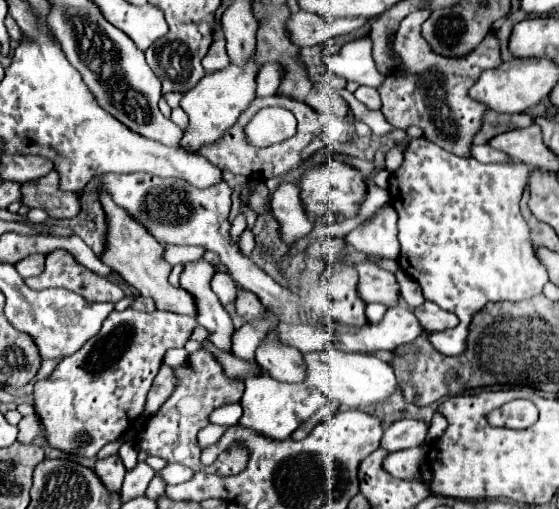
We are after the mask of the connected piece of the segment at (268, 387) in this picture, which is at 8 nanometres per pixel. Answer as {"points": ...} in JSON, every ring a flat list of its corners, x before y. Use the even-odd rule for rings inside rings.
{"points":[[256,372,254,376,244,378,244,384,246,384,246,390,240,400,244,416,240,424,254,428,260,434,270,436,274,440,290,438,290,434,326,402,326,398,320,396,320,392,316,392,316,388,308,388,308,396,300,398,300,388,306,388,306,384,280,382,280,380,274,380,268,372]]}

